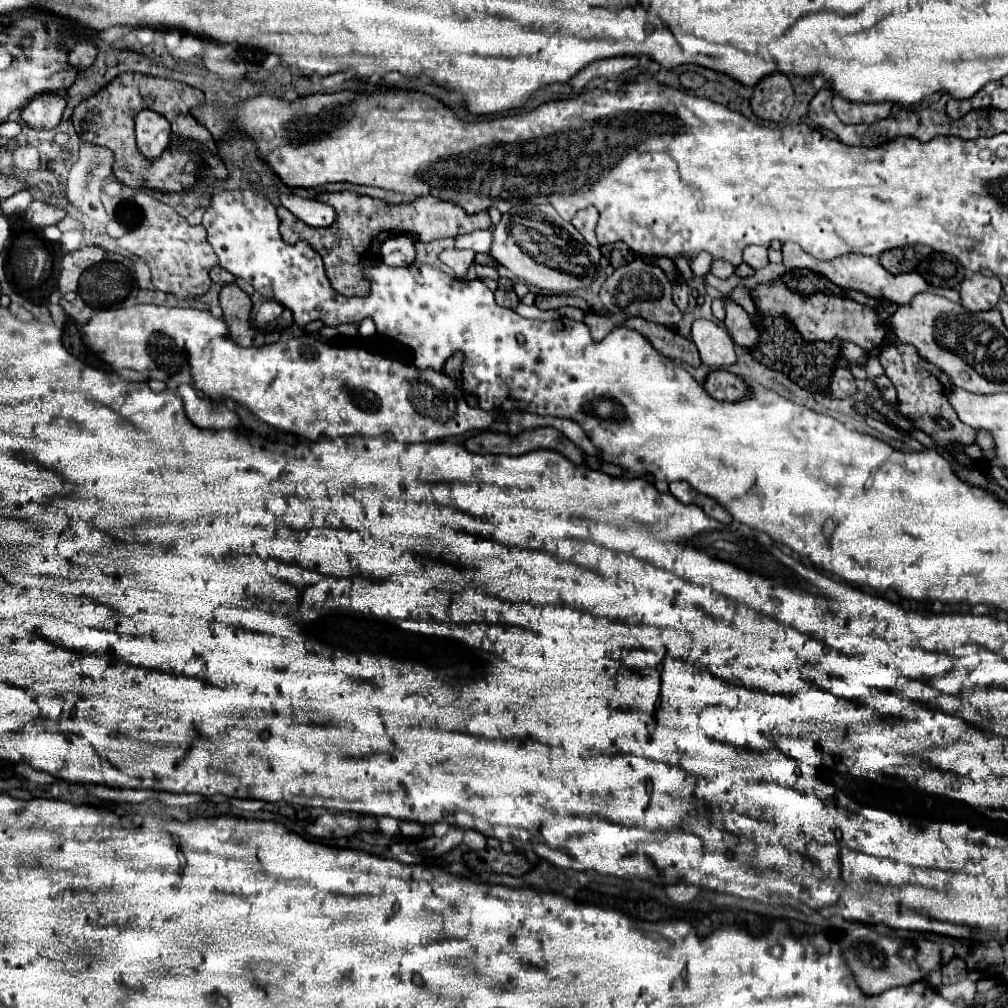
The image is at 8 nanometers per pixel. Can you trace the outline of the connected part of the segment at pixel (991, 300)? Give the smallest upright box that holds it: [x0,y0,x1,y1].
[962,273,1002,311]

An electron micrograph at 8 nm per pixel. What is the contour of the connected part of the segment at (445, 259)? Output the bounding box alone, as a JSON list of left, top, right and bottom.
[439,249,475,278]

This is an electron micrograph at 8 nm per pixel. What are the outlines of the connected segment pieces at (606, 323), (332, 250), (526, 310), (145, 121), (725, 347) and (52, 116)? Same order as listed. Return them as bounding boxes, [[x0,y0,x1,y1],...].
[[584,313,624,341],[278,191,492,295],[516,303,560,321],[136,109,170,159],[692,319,737,367],[20,93,66,129]]

